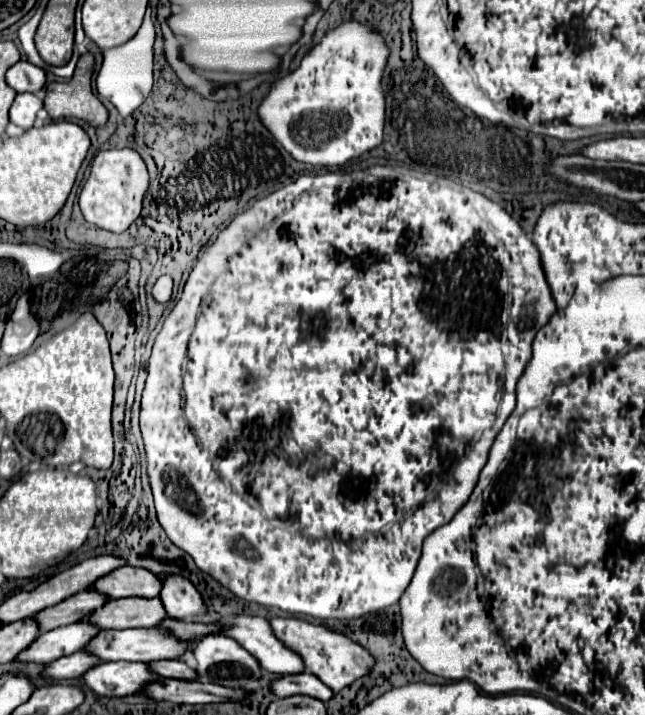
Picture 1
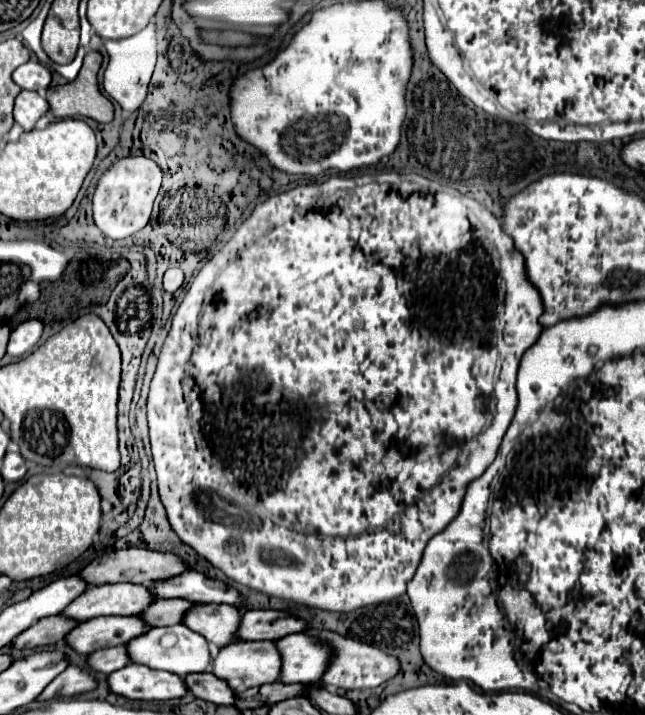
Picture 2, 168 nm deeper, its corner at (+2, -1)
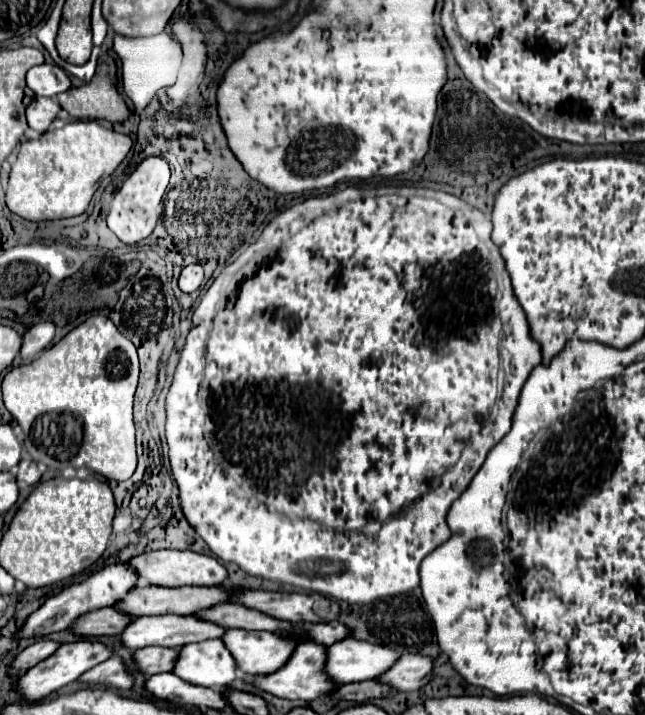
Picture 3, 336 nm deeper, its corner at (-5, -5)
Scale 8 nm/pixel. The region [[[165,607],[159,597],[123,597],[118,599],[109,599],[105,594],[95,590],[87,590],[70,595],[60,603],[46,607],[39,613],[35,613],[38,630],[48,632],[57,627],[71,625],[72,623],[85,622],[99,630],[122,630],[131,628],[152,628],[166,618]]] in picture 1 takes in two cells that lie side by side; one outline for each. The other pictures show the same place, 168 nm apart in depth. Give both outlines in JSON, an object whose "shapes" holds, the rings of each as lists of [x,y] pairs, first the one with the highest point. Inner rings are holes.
{"shapes":[[[[87,590],[70,595],[60,603],[46,607],[39,613],[35,613],[38,630],[48,632],[57,627],[71,625],[81,622],[81,619],[91,613],[96,608],[101,608],[102,604],[108,602],[109,597],[95,590]]],[[[123,597],[109,599],[81,619],[99,630],[152,628],[166,618],[165,607],[159,597]]]]}

